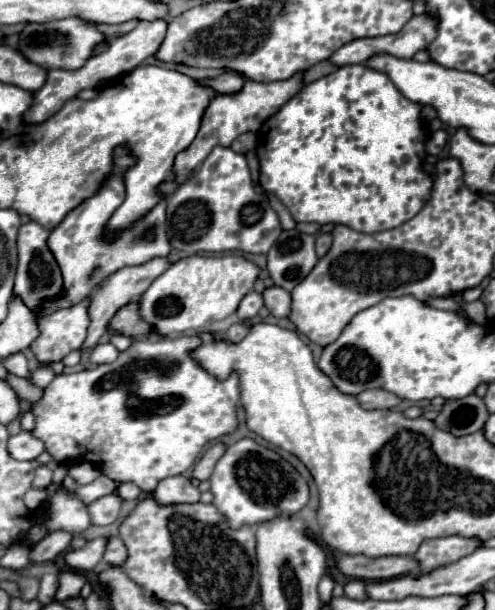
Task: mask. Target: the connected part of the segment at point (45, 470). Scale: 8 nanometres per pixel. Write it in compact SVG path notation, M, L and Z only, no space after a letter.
M38 466L32 488L48 488L50 484L52 484L52 468L50 466Z

